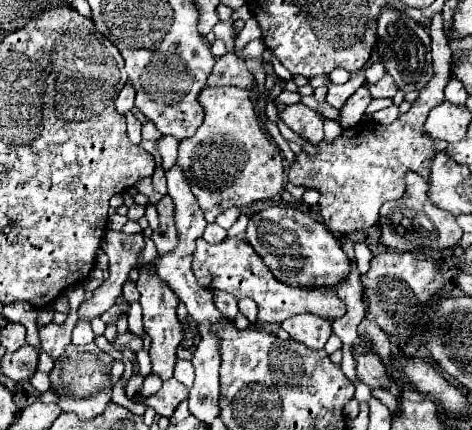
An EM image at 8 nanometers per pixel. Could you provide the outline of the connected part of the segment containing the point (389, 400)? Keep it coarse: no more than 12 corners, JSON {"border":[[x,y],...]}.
{"border":[[374,389],[372,395],[396,413],[400,407],[396,393]]}

